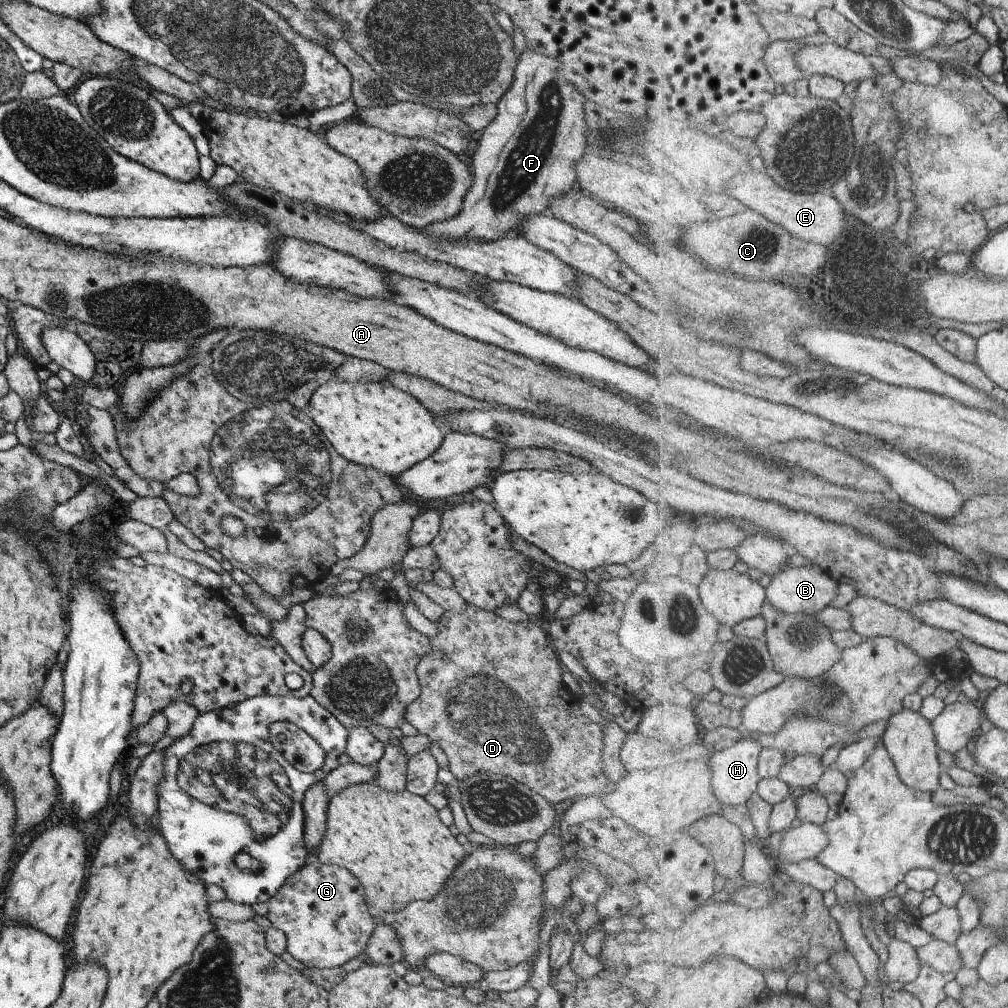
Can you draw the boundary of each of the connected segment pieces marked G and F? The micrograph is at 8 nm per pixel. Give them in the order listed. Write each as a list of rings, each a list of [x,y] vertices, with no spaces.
[[[316,861],[304,864],[277,889],[277,892],[266,900],[267,913],[264,917],[279,929],[286,938],[287,951],[295,960],[306,967],[333,968],[341,966],[351,958],[363,958],[363,952],[375,927],[373,918],[369,915],[367,904],[363,898],[361,883],[346,868],[323,864]]]
[[[527,47],[523,52],[519,54],[519,58],[516,60],[512,79],[509,85],[509,90],[505,91],[505,94],[501,95],[494,105],[496,106],[495,116],[490,120],[490,123],[481,131],[479,140],[476,140],[475,150],[473,150],[472,158],[468,160],[468,168],[472,176],[471,186],[465,192],[460,211],[451,218],[444,221],[433,223],[431,225],[424,226],[421,229],[424,233],[431,235],[432,237],[445,237],[448,239],[475,239],[478,241],[490,241],[497,240],[504,237],[505,232],[509,229],[515,229],[520,227],[520,222],[525,215],[533,213],[545,213],[548,207],[548,202],[555,198],[557,195],[562,195],[571,189],[571,183],[576,180],[576,172],[574,171],[575,163],[581,156],[584,155],[583,148],[586,145],[586,127],[585,121],[583,121],[583,103],[585,102],[584,96],[576,89],[575,85],[572,85],[569,81],[566,81],[560,75],[560,64],[556,58],[550,57],[549,54],[538,53],[533,48]]]

